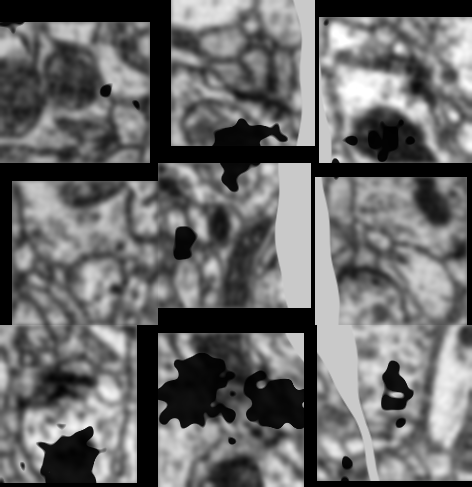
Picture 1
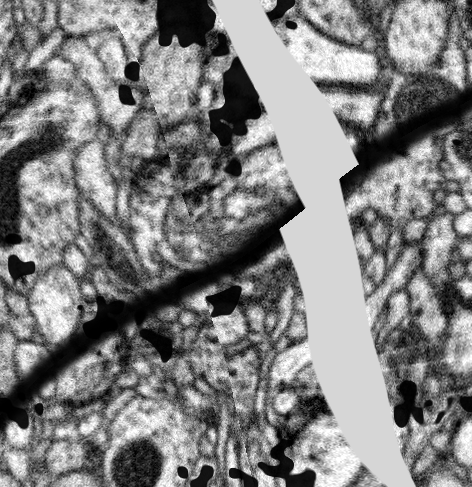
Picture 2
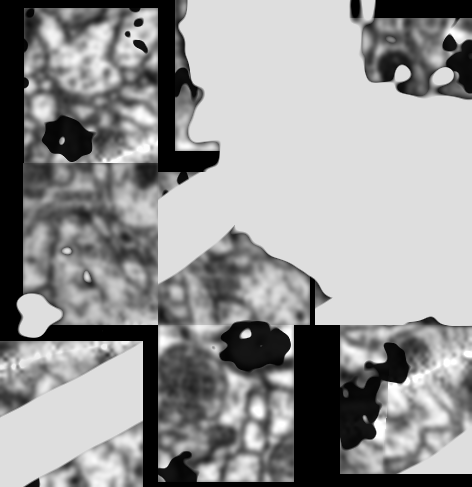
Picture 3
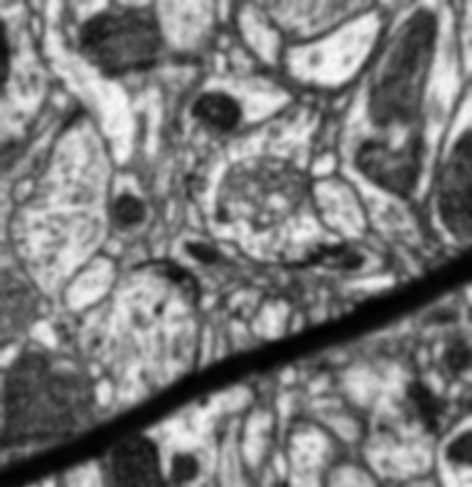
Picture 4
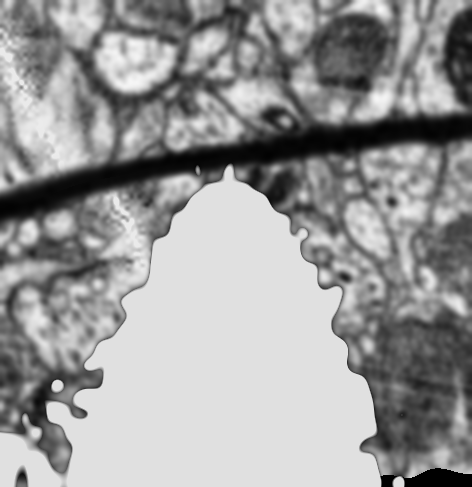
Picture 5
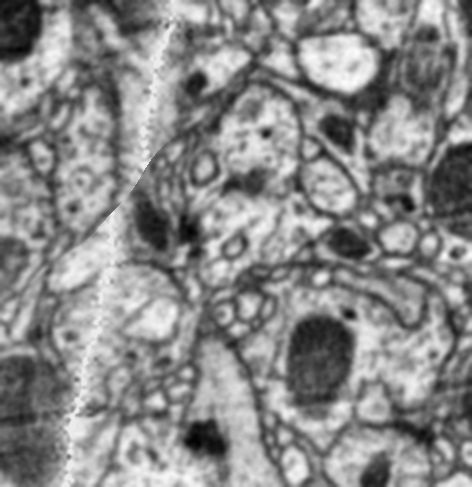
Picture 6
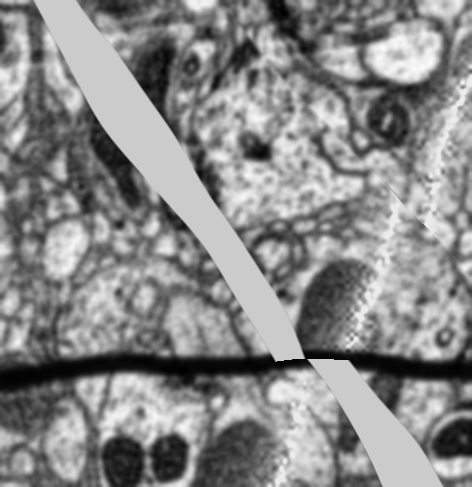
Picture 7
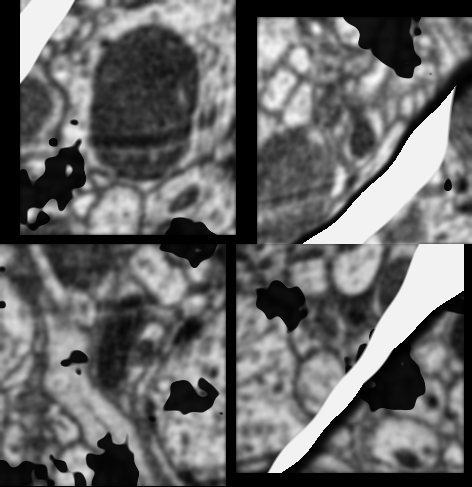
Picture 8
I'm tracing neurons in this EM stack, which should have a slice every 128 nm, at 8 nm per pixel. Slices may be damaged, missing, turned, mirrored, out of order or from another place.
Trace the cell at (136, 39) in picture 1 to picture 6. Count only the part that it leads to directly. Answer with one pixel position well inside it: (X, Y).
(337, 64)

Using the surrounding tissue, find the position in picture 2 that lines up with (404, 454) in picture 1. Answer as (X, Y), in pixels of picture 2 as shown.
(48, 440)

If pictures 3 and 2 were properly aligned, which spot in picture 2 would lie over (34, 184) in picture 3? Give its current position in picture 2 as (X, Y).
(95, 59)

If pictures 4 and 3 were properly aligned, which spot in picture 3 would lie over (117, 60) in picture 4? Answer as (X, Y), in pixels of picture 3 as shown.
(42, 186)

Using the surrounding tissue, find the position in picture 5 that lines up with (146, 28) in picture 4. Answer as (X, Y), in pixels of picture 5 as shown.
(327, 43)

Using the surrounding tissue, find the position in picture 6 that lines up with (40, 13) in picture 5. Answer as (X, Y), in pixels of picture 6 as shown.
(416, 19)

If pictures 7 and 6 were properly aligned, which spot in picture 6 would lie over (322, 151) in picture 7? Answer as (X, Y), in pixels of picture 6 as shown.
(303, 187)

